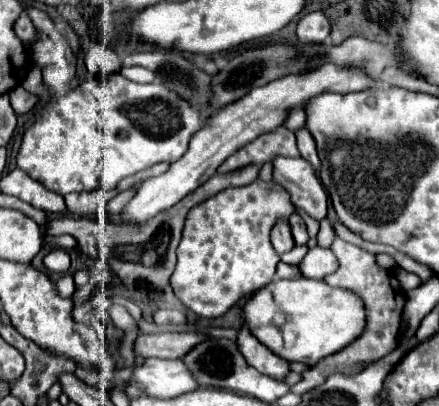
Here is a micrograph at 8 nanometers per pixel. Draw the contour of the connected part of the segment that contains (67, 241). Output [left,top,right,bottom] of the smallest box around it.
[44,234,78,250]

